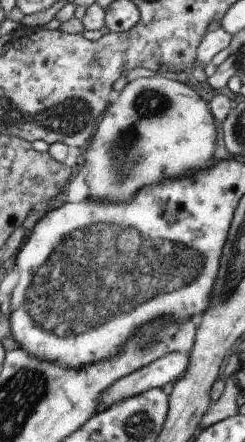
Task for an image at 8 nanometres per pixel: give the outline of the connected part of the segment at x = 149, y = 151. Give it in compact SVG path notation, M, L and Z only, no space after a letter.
M160 75L124 84L82 149L84 162L90 163L86 198L127 202L144 186L209 166L214 154L214 122L207 103L186 84Z

